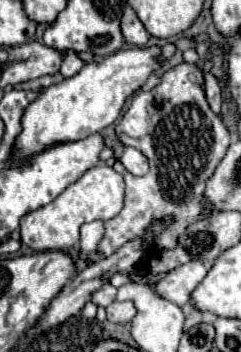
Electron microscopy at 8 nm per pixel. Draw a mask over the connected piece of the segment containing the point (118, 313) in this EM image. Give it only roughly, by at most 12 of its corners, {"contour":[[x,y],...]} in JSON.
{"contour":[[111,302],[107,320],[131,324],[135,316],[133,302]]}

